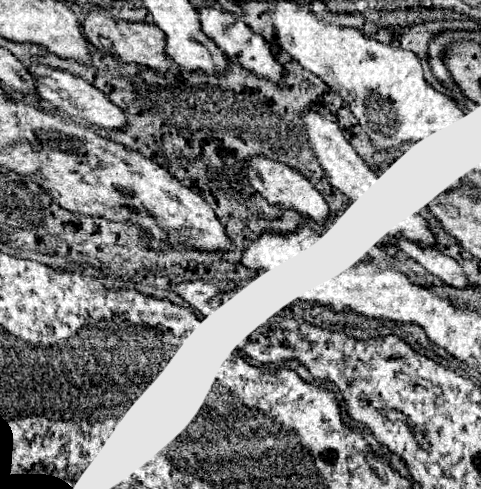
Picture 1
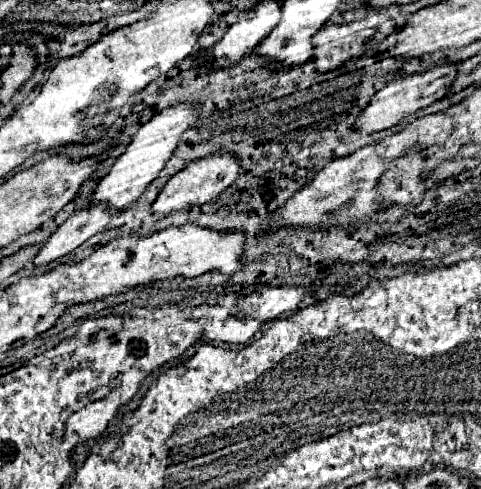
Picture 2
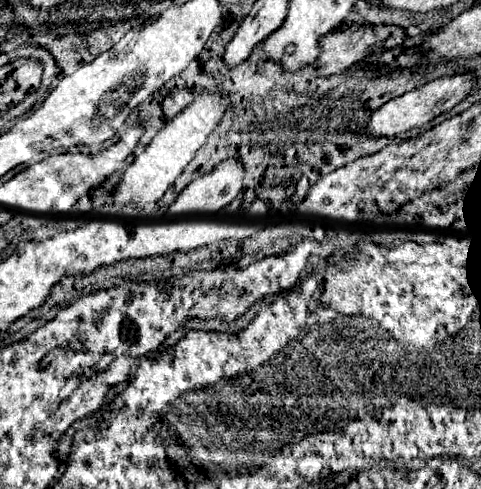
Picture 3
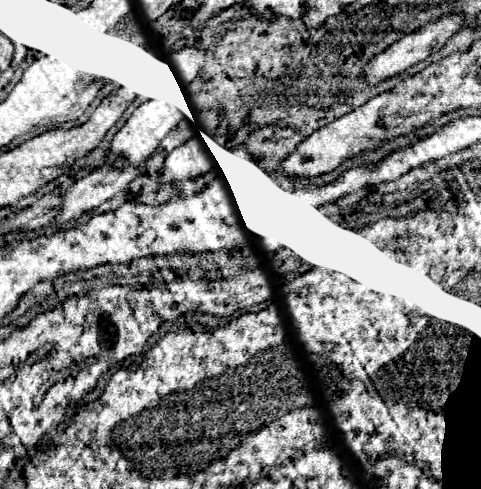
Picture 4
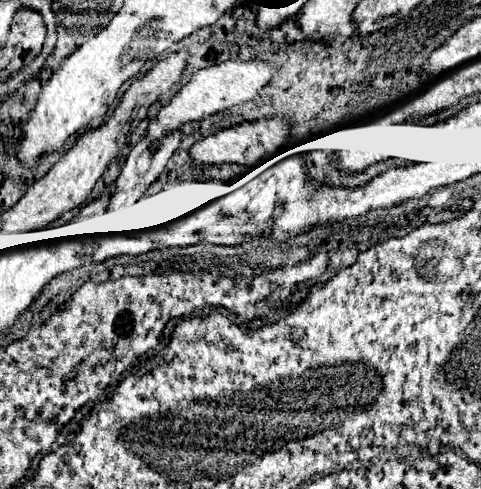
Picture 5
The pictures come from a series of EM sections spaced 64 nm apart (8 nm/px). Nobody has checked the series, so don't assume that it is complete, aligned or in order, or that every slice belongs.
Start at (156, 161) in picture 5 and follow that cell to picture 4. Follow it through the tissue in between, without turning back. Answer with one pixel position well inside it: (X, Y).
(104, 184)

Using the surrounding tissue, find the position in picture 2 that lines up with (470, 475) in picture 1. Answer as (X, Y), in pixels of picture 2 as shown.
(23, 462)

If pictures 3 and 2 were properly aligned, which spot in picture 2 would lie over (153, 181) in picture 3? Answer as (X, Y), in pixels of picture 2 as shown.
(150, 160)

